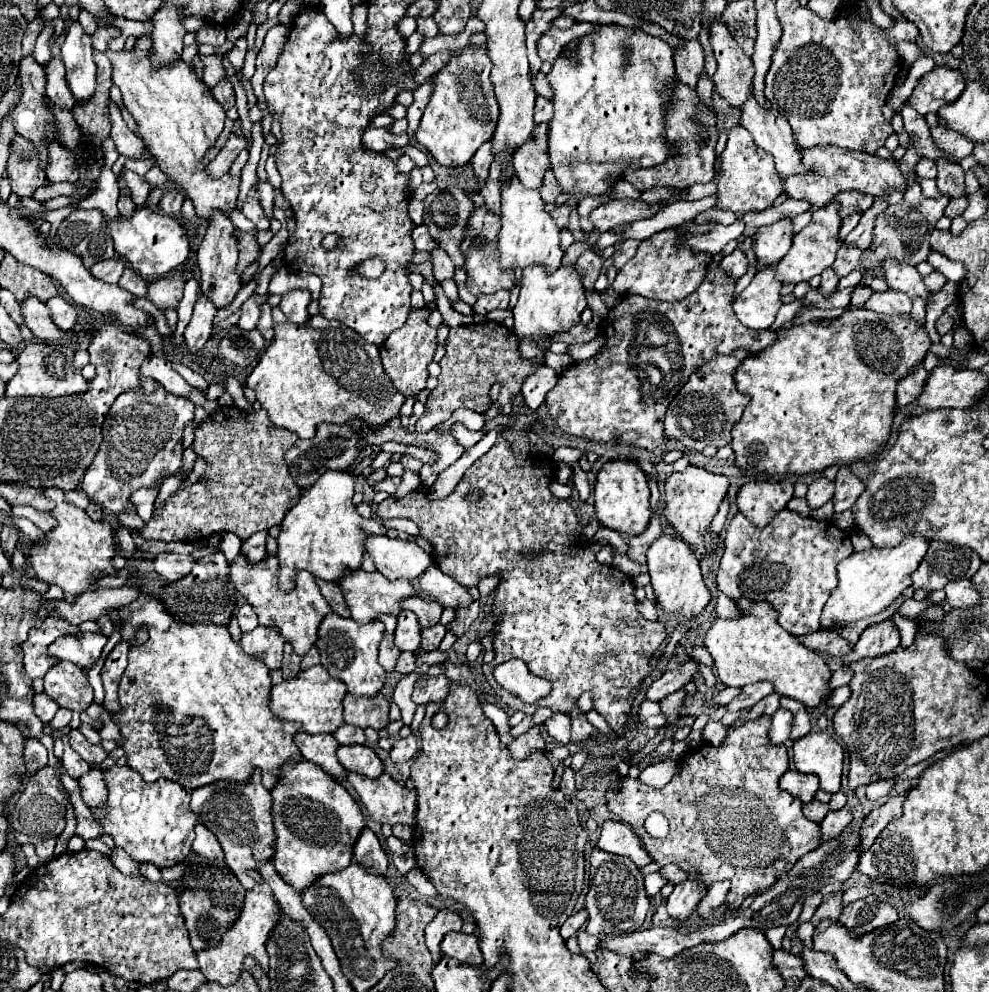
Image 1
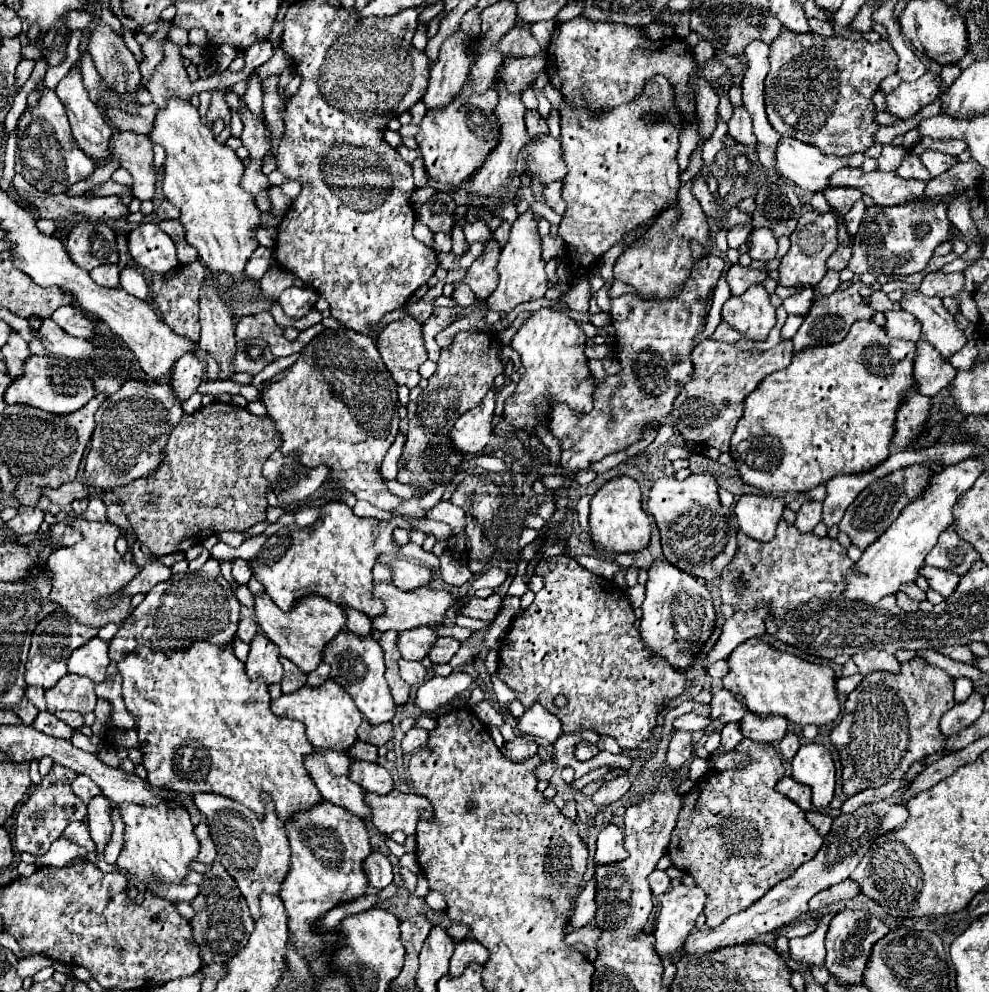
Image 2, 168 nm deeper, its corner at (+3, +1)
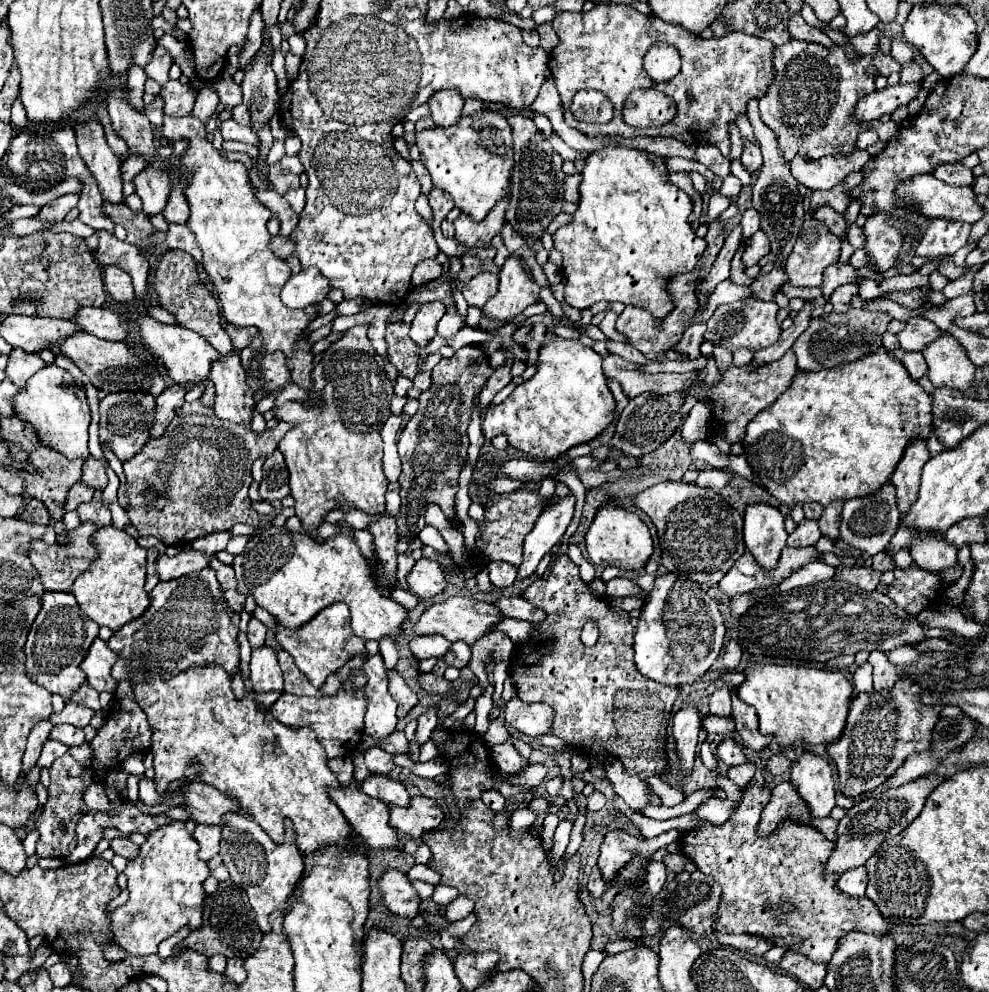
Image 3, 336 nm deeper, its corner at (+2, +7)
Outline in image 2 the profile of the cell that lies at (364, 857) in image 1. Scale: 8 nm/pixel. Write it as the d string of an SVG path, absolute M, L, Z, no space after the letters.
M372 852L366 862L364 862L364 870L368 874L370 886L382 890L392 882L392 864L388 862L386 856L382 856L380 852Z

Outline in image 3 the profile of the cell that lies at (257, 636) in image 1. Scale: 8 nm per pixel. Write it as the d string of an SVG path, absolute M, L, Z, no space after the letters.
M263 644L259 648L253 648L251 654L251 684L255 692L269 692L269 690L283 690L283 676L277 662L275 648Z

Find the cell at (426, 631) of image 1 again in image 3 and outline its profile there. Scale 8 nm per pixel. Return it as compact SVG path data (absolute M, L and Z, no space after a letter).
M457 640L451 644L451 648L447 650L447 654L443 656L443 662L447 666L457 666L457 668L463 668L467 666L471 660L471 650L469 646L463 642L463 640Z

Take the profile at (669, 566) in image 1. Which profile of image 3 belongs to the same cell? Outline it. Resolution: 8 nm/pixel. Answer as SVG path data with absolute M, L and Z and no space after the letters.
M663 572L655 578L653 590L645 596L635 640L633 640L633 650L635 650L635 666L639 672L655 682L669 684L669 686L683 686L699 680L715 662L723 648L723 638L725 638L725 624L723 616L717 608L717 602L707 596L707 590L687 578L681 578L675 572Z

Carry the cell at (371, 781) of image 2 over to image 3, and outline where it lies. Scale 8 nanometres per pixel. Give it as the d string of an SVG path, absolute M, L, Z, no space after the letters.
M371 774L367 780L361 782L361 790L373 798L379 798L381 802L391 802L391 804L407 804L409 792L399 780L393 780L383 774Z

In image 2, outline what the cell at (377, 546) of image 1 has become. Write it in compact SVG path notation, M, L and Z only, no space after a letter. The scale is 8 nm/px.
M394 560L392 576L394 576L396 588L410 592L410 590L418 590L426 586L432 580L432 570L422 564L408 562L408 560Z

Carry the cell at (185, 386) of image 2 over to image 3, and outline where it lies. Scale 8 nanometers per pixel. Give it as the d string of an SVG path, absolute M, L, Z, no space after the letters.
M173 384L157 396L157 418L155 418L153 438L161 436L165 432L167 424L173 420L177 410L183 406L183 402L185 402L183 396L185 396L185 388L181 384Z

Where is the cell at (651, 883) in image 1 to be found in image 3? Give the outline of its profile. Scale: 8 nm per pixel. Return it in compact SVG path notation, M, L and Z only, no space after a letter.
M651 862L647 866L647 880L645 882L647 882L647 890L651 894L657 894L663 888L663 884L667 882L667 868L665 868L665 864L663 862Z

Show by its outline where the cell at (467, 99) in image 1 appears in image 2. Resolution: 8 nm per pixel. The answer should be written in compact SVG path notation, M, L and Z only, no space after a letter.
M470 82L464 84L462 94L442 110L430 110L416 134L418 150L422 152L426 174L442 184L450 184L450 192L456 192L464 180L482 168L486 154L498 146L498 122L494 122L494 106L498 94L488 90L484 96L472 96Z

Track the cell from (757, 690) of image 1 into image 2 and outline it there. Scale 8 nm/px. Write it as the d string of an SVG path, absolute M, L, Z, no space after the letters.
M720 690L718 694L712 696L710 718L720 724L738 722L738 718L742 718L746 712L748 712L746 706L734 694L730 694L730 690Z

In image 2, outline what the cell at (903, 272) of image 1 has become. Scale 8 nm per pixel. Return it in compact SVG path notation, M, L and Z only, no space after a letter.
M906 292L900 304L904 310L920 320L922 338L940 352L942 360L948 362L950 356L966 344L966 338L958 328L956 318L944 308L940 298L930 298L922 292Z

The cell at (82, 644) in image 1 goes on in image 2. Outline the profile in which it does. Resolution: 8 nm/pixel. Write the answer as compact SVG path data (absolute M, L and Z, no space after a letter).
M92 638L92 642L88 642L80 650L72 652L72 656L68 660L68 670L72 674L86 676L92 682L104 682L108 664L110 664L108 644L100 638Z

